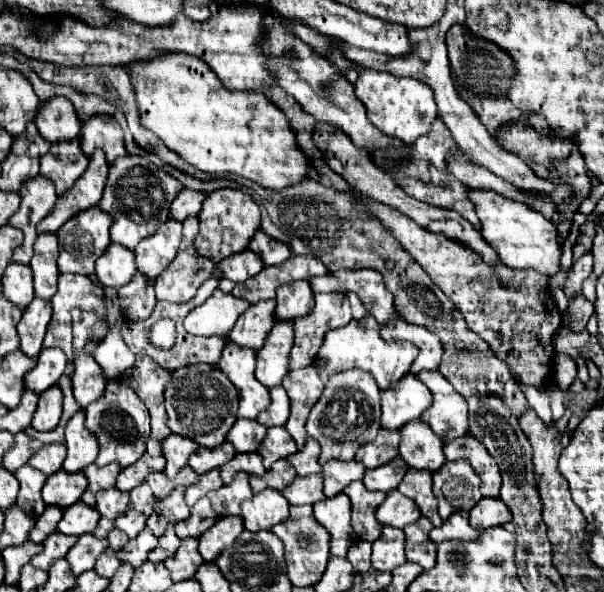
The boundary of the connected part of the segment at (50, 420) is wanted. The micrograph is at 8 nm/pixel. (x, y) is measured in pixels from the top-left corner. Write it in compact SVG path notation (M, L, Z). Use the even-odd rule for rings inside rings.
M58 385L50 387L50 391L44 391L38 401L36 415L32 419L32 427L36 431L52 431L62 415L62 391Z

